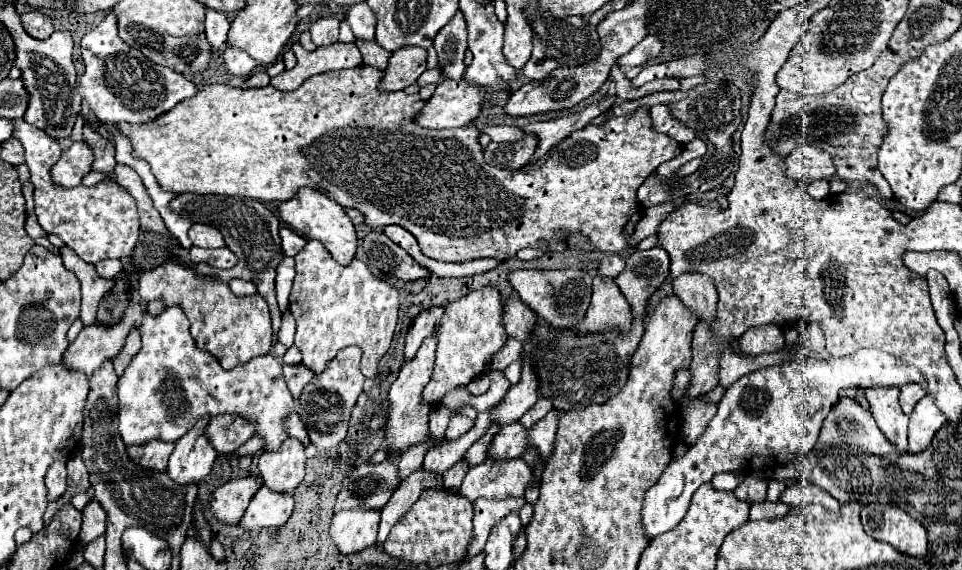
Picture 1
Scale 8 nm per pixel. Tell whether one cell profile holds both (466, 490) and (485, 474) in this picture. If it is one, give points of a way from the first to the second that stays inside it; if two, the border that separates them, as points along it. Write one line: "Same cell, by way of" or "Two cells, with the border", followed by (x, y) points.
Same cell, by way of (469, 490)

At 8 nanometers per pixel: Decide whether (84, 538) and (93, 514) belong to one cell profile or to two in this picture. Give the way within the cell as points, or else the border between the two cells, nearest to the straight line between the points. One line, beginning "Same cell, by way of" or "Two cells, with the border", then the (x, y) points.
Same cell, by way of (90, 526)

